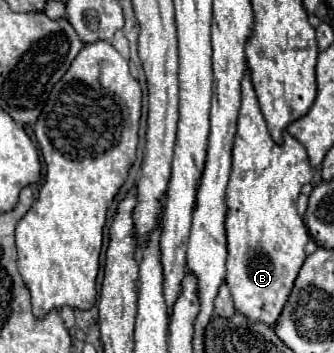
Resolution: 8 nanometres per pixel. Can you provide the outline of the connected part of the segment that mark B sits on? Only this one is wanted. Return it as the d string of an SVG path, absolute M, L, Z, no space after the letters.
M249 69L241 81L241 95L233 143L233 171L225 193L227 285L239 313L251 321L263 321L275 327L291 293L291 285L305 261L309 235L297 213L297 197L301 187L311 181L313 171L303 145L293 135L283 131L281 143L269 135Z

